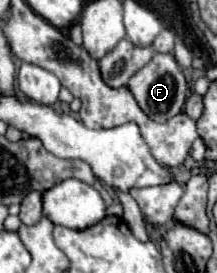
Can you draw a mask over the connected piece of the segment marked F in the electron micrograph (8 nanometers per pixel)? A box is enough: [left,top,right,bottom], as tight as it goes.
[127,54,187,122]

